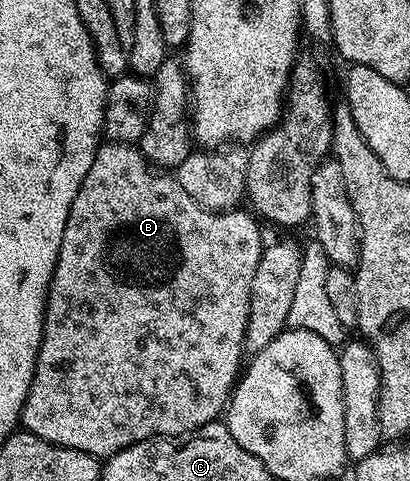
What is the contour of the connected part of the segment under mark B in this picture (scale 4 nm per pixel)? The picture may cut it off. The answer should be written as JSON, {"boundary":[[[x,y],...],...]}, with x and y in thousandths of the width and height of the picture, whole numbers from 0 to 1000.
{"boundary":[[[241,297],[224,353],[215,353],[205,378],[190,389],[176,437],[166,437],[146,528],[127,570],[122,607],[112,615],[102,709],[83,748],[83,784],[54,846],[51,888],[88,902],[88,911],[107,919],[195,936],[241,952],[266,952],[344,915],[444,911],[476,898],[488,886],[524,879],[561,838],[561,819],[595,757],[610,597],[644,514],[641,468],[607,439],[590,439],[520,441],[488,428],[473,412],[461,410],[459,395],[439,387],[432,364],[368,345],[344,306],[327,299]]]}

